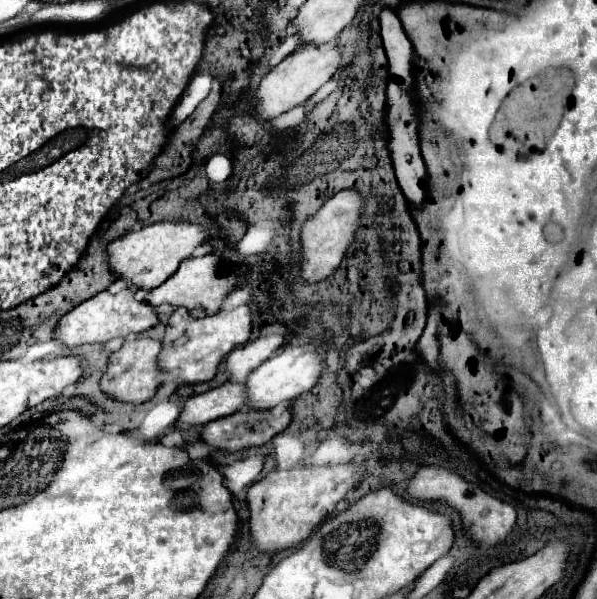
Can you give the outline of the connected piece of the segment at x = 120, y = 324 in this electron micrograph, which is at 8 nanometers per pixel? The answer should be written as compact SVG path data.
M123 287L119 293L111 295L107 291L101 291L99 295L91 297L89 301L83 301L65 317L61 317L59 325L53 331L53 339L61 341L67 349L75 349L81 345L93 345L93 343L107 343L111 339L127 337L127 335L137 335L141 331L151 329L153 325L159 323L159 317L151 305L145 301L135 301L133 299L135 289Z

